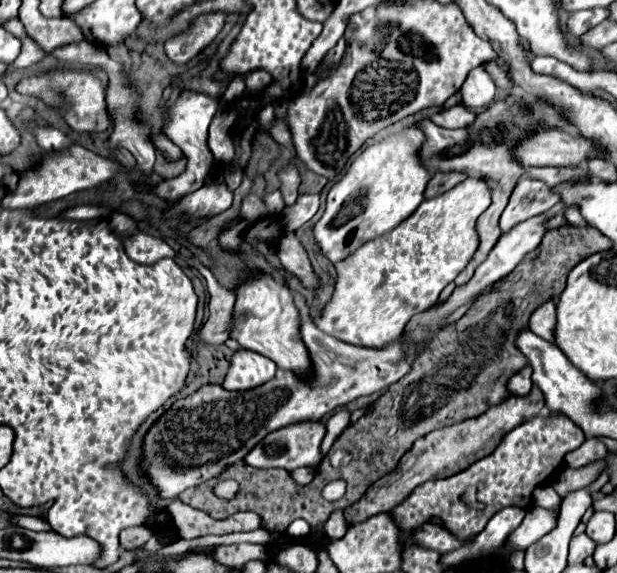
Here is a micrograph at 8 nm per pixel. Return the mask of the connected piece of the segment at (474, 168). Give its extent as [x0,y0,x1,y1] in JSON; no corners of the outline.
[416,101,570,285]

